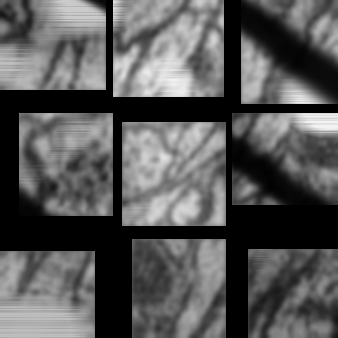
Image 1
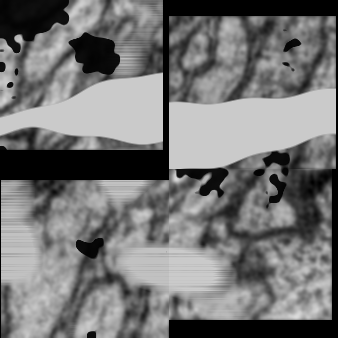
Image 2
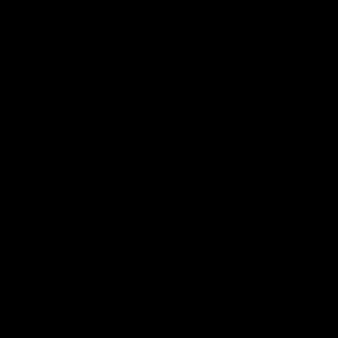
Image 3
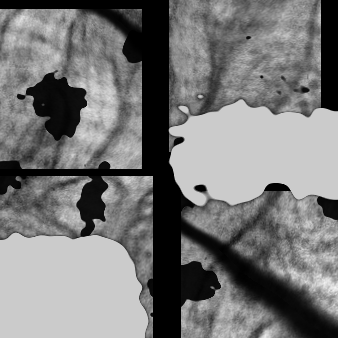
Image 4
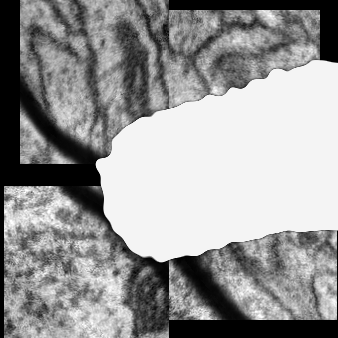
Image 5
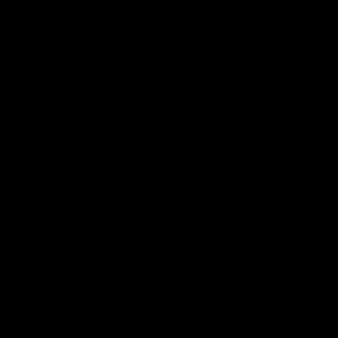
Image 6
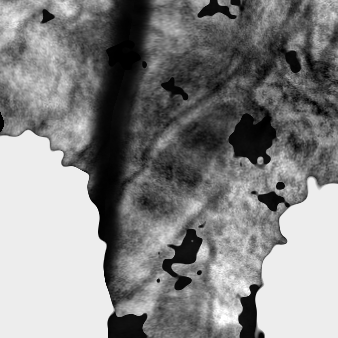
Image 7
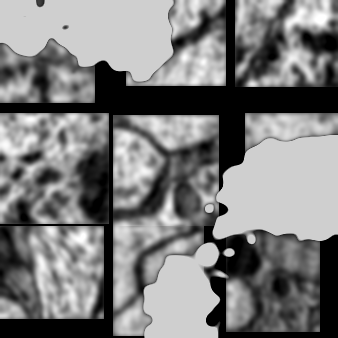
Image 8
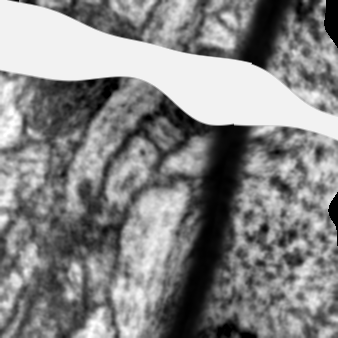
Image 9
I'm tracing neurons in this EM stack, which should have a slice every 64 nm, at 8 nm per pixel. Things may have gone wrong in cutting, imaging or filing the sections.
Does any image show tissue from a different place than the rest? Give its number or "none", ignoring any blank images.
8

